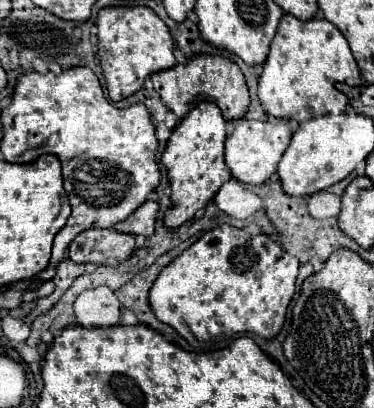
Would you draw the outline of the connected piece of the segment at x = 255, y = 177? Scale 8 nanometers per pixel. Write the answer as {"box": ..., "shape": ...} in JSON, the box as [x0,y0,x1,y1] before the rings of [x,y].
{"box":[224,117,292,185],"shape":[[[268,117],[268,121],[240,119],[236,121],[236,125],[240,127],[234,127],[234,133],[226,139],[226,153],[224,153],[226,167],[230,169],[232,179],[248,185],[262,185],[278,169],[278,161],[284,155],[292,137],[290,125],[286,119],[274,119],[274,117]]]}

